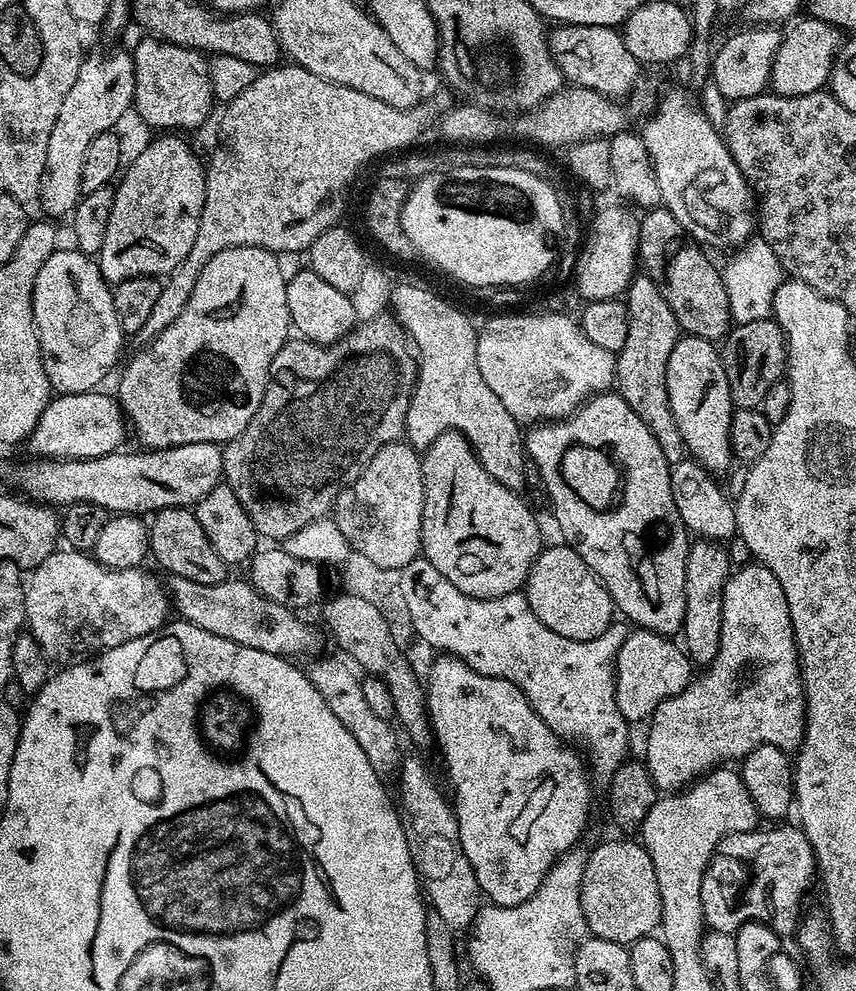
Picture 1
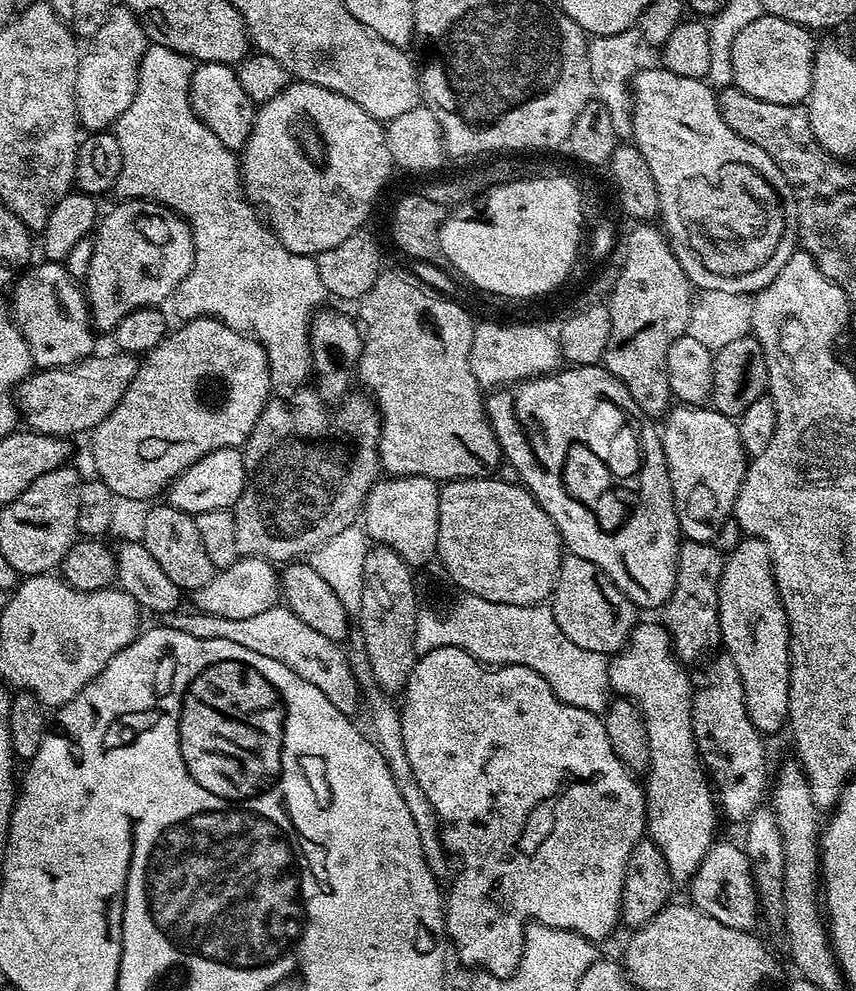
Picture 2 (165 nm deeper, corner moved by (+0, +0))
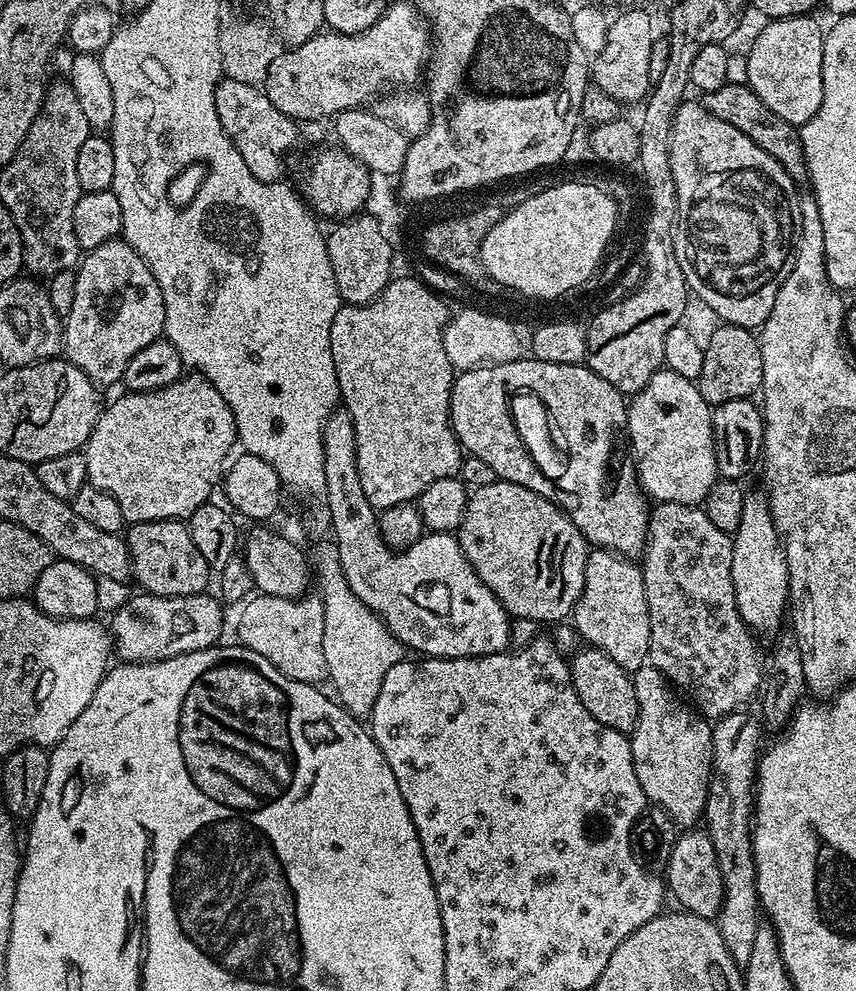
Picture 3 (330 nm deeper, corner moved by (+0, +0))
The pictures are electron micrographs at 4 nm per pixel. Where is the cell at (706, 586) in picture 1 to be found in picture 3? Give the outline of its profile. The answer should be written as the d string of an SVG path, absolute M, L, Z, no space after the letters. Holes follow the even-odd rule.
M737 710L719 717L711 725L714 775L708 781L708 800L704 803L702 817L703 823L708 823L706 831L724 883L718 927L730 954L741 966L747 965L750 950L754 950L754 934L762 920L760 896L756 893L756 863L752 857L754 781L758 767L756 750L760 746L761 728L757 724L744 710Z

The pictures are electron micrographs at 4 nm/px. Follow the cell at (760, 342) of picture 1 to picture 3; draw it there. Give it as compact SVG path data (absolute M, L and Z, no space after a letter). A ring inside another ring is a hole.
M721 323L714 330L709 344L704 346L698 387L702 398L710 406L755 397L762 388L762 350L759 339L747 328Z

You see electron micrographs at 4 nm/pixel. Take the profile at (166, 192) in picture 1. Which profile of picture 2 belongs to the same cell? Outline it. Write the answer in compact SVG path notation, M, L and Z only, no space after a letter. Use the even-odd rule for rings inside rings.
M127 198L119 201L121 204L116 204L108 213L103 213L102 219L99 221L98 227L94 232L96 245L94 246L94 258L90 258L90 270L86 281L86 295L88 297L88 307L92 314L92 327L99 330L101 333L111 333L118 326L118 322L122 322L122 318L126 314L130 314L139 308L150 308L153 306L163 305L163 300L171 301L176 295L176 289L180 283L188 277L194 262L194 238L187 220L180 215L174 208L167 208L165 204L159 204L157 200L130 200Z

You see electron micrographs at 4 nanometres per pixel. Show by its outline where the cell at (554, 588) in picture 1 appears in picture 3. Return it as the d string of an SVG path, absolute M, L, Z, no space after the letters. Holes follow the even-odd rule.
M593 547L588 553L584 589L578 598L574 613L576 628L588 639L585 641L591 647L602 650L607 656L614 658L614 662L618 662L618 666L622 666L629 674L635 674L639 668L645 667L650 646L650 614L644 589L644 574L637 565L635 568L632 564L635 563L631 559L610 552L606 548Z

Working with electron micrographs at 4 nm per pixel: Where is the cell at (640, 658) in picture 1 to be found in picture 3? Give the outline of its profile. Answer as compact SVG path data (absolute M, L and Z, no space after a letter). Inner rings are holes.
M651 666L639 668L634 674L636 682L636 697L640 707L640 716L636 726L630 733L632 745L632 761L638 774L638 782L642 786L645 797L652 800L676 824L692 826L704 814L704 803L708 800L708 781L712 771L712 729L709 721L703 715L697 714L691 707L683 708L670 693L667 692L666 681L658 669Z

